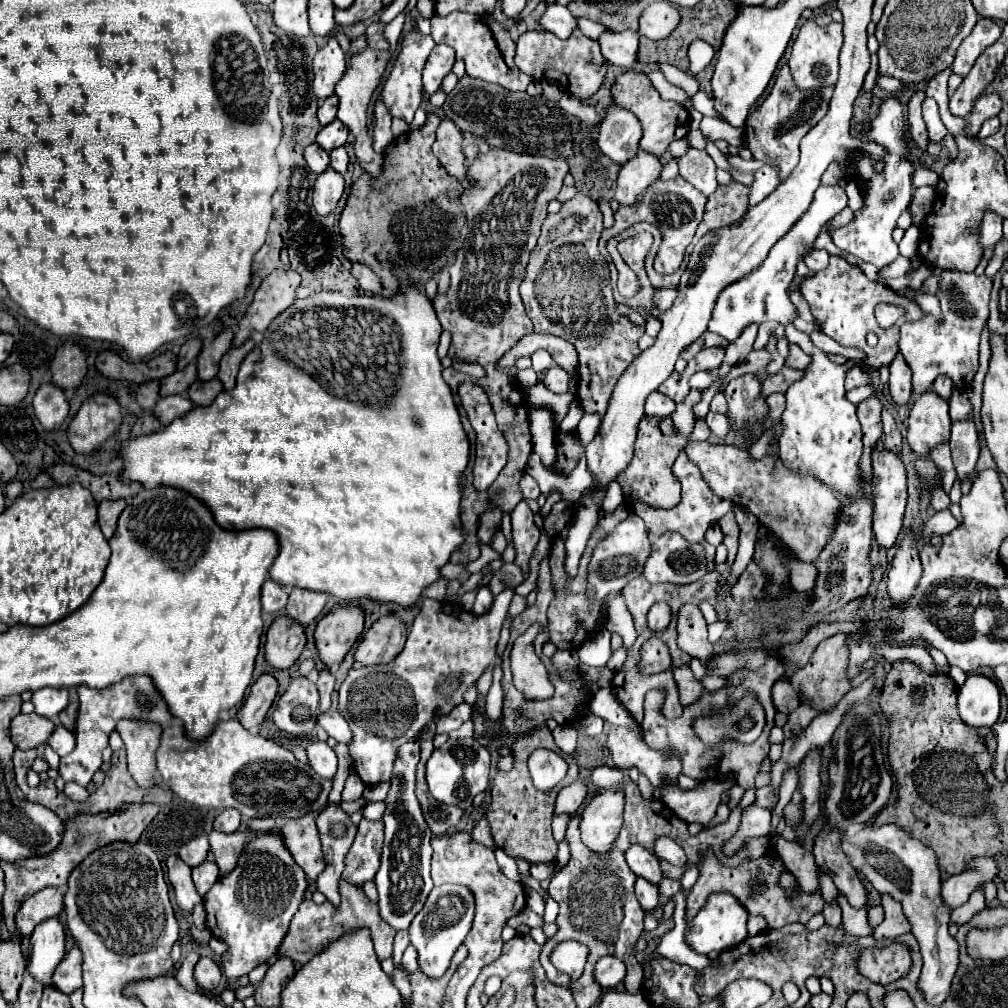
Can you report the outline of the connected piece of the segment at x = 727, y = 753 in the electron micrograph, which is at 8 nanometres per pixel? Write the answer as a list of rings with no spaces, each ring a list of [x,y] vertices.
[[[650,690],[646,694],[646,716],[642,720],[642,732],[644,732],[644,742],[648,746],[654,746],[658,752],[672,752],[682,760],[682,770],[686,776],[706,782],[706,780],[716,780],[724,778],[730,774],[730,770],[746,774],[746,776],[736,776],[736,784],[742,786],[744,790],[754,788],[754,744],[742,744],[738,740],[724,740],[716,746],[704,744],[696,732],[694,732],[694,718],[696,712],[684,712],[680,718],[666,718],[662,714],[662,702],[664,702],[664,692],[662,690]]]

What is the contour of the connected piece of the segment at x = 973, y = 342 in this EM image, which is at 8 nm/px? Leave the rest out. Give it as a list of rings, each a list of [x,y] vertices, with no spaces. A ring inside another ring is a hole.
[[[944,270],[940,274],[940,290],[936,292],[940,298],[940,306],[944,312],[944,324],[936,322],[926,314],[920,322],[908,322],[900,328],[900,352],[906,364],[912,368],[912,384],[914,394],[924,394],[932,388],[938,376],[950,376],[956,388],[968,388],[978,370],[978,344],[980,332],[988,318],[988,302],[990,302],[992,280],[988,276],[976,276]]]

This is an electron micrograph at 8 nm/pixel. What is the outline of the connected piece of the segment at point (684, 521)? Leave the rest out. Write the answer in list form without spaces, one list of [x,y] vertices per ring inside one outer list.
[[[684,448],[680,450],[678,460],[676,460],[676,464],[674,464],[674,474],[676,474],[676,478],[680,478],[680,484],[682,484],[682,500],[680,500],[678,506],[670,509],[654,509],[642,502],[642,500],[636,500],[636,502],[634,502],[634,512],[644,520],[644,523],[648,526],[648,530],[650,530],[650,534],[654,534],[654,536],[662,536],[664,532],[674,530],[674,532],[684,534],[684,538],[688,538],[690,542],[704,542],[706,554],[708,554],[708,558],[710,558],[710,556],[714,556],[714,550],[716,550],[716,548],[710,546],[710,544],[706,544],[704,532],[706,532],[712,524],[716,524],[724,514],[732,512],[732,510],[734,510],[734,504],[732,504],[732,502],[726,502],[726,500],[720,498],[720,496],[716,496],[716,494],[708,488],[708,484],[704,482],[698,466],[686,456]]]

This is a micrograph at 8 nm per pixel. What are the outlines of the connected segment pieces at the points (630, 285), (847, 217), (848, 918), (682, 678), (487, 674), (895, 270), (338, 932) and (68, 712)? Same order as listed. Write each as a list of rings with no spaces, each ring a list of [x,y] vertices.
[[[616,236],[616,238],[612,238],[612,240],[608,242],[608,252],[610,252],[610,256],[612,256],[612,260],[614,260],[614,264],[616,264],[618,272],[620,272],[620,276],[618,276],[618,290],[620,290],[622,296],[630,298],[630,296],[634,296],[634,294],[640,290],[640,282],[638,282],[638,276],[628,268],[628,264],[622,260],[622,256],[620,256],[618,250],[616,250],[616,246],[618,246],[618,242],[620,242],[622,238],[626,238],[626,236]]]
[[[846,206],[840,214],[836,214],[836,216],[834,216],[826,226],[824,226],[824,230],[828,230],[828,226],[830,226],[830,228],[840,228],[841,226],[845,226],[850,223],[853,217],[854,212]]]
[[[838,892],[838,900],[840,900],[840,908],[842,908],[842,922],[844,928],[854,934],[854,936],[868,936],[872,934],[872,926],[868,922],[868,910],[866,908],[852,908],[848,906],[848,900],[842,892]]]
[[[688,666],[674,668],[674,678],[676,678],[676,684],[680,688],[680,702],[684,706],[690,706],[706,692],[706,688],[692,676],[692,670]]]
[[[487,668],[477,682],[478,695],[486,695],[492,685],[493,668]]]
[[[900,256],[896,262],[892,262],[892,266],[888,266],[888,270],[880,270],[882,278],[898,278],[904,276],[912,270],[912,258],[904,258]]]
[[[344,880],[340,882],[340,894],[342,894],[342,904],[340,904],[338,910],[334,910],[330,902],[318,906],[312,900],[304,900],[300,904],[300,910],[296,912],[296,916],[290,922],[290,930],[288,930],[286,938],[284,938],[278,954],[280,956],[290,956],[294,962],[306,964],[316,954],[320,954],[324,948],[328,948],[334,940],[342,938],[344,934],[356,932],[360,928],[368,928],[370,936],[372,936],[372,942],[374,942],[374,948],[376,948],[378,960],[382,962],[384,958],[390,958],[392,956],[392,942],[394,942],[394,936],[396,936],[396,930],[392,926],[388,926],[388,922],[384,922],[380,918],[378,904],[372,902],[364,894],[364,890],[356,890],[356,886],[352,886],[352,884],[344,882]]]
[[[72,694],[72,702],[68,704],[68,708],[66,708],[66,710],[62,710],[62,712],[60,712],[58,720],[60,720],[60,724],[62,724],[62,726],[66,726],[68,730],[74,730],[76,714],[78,714],[78,698],[76,698],[76,694]]]

